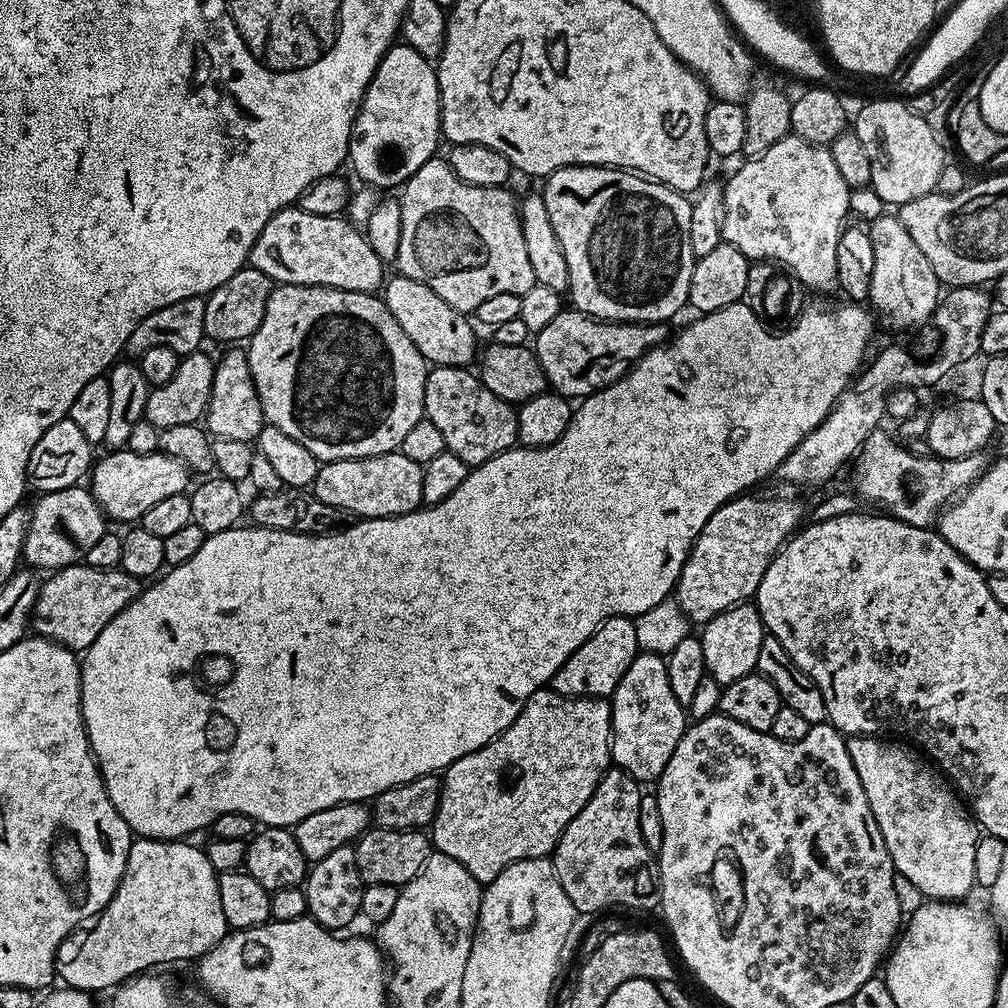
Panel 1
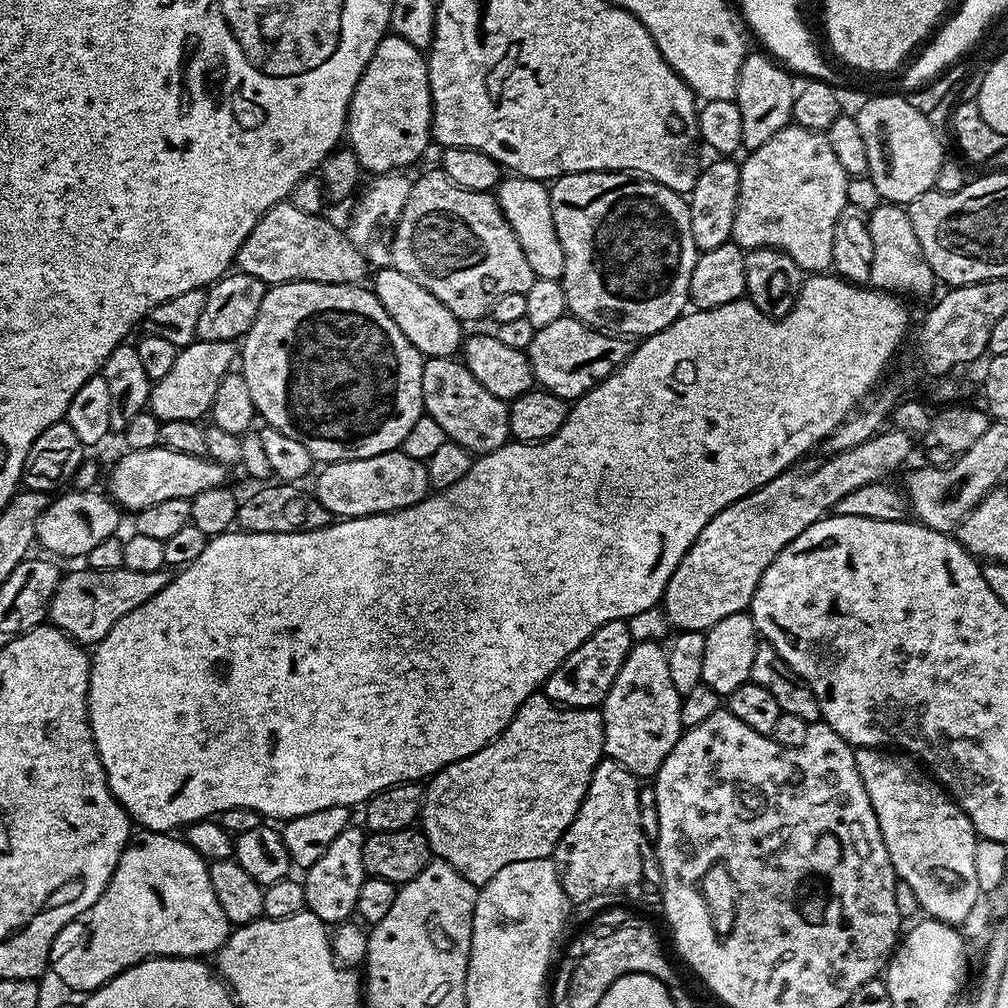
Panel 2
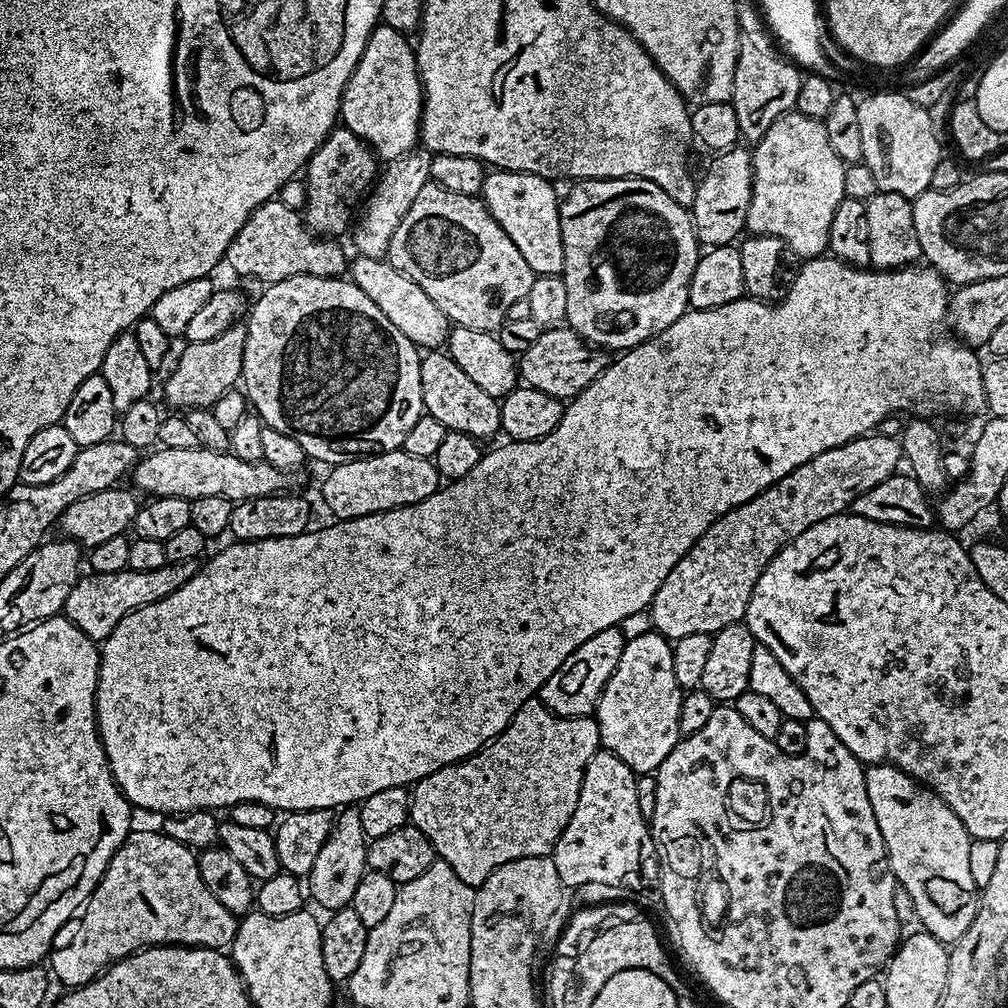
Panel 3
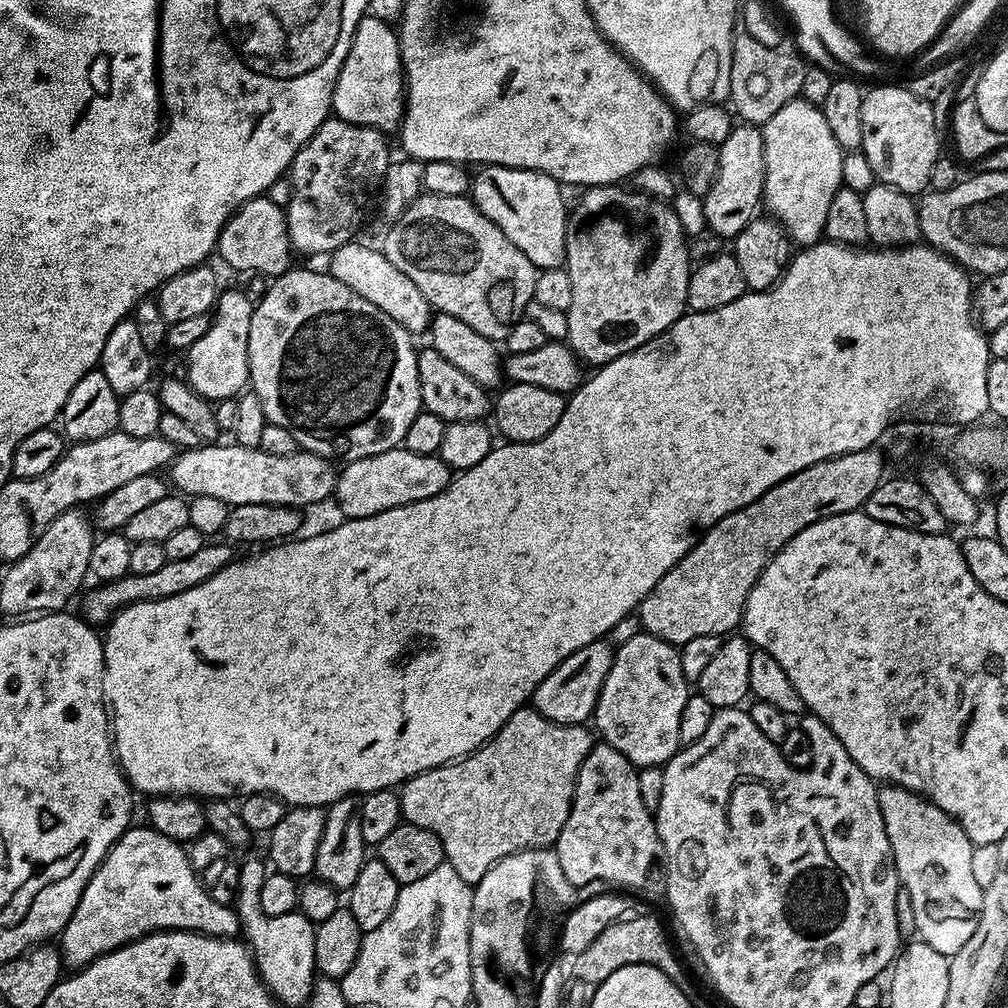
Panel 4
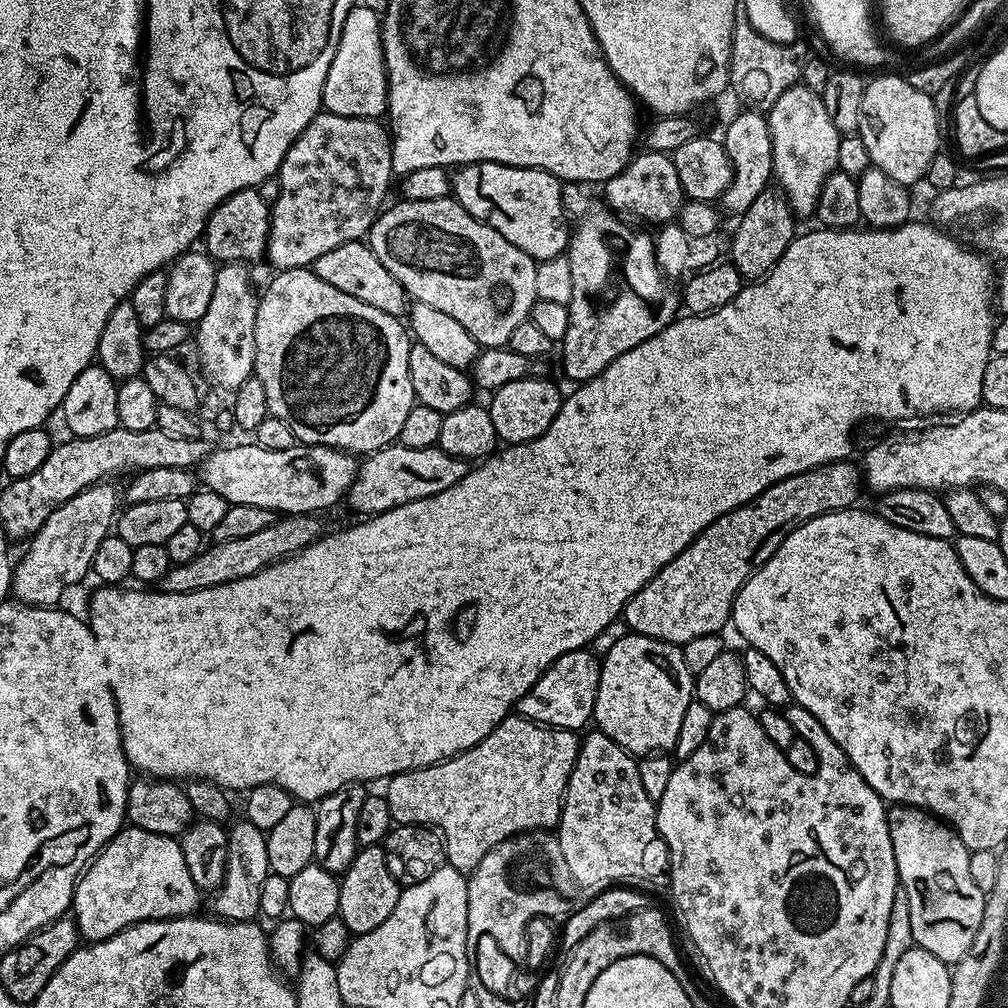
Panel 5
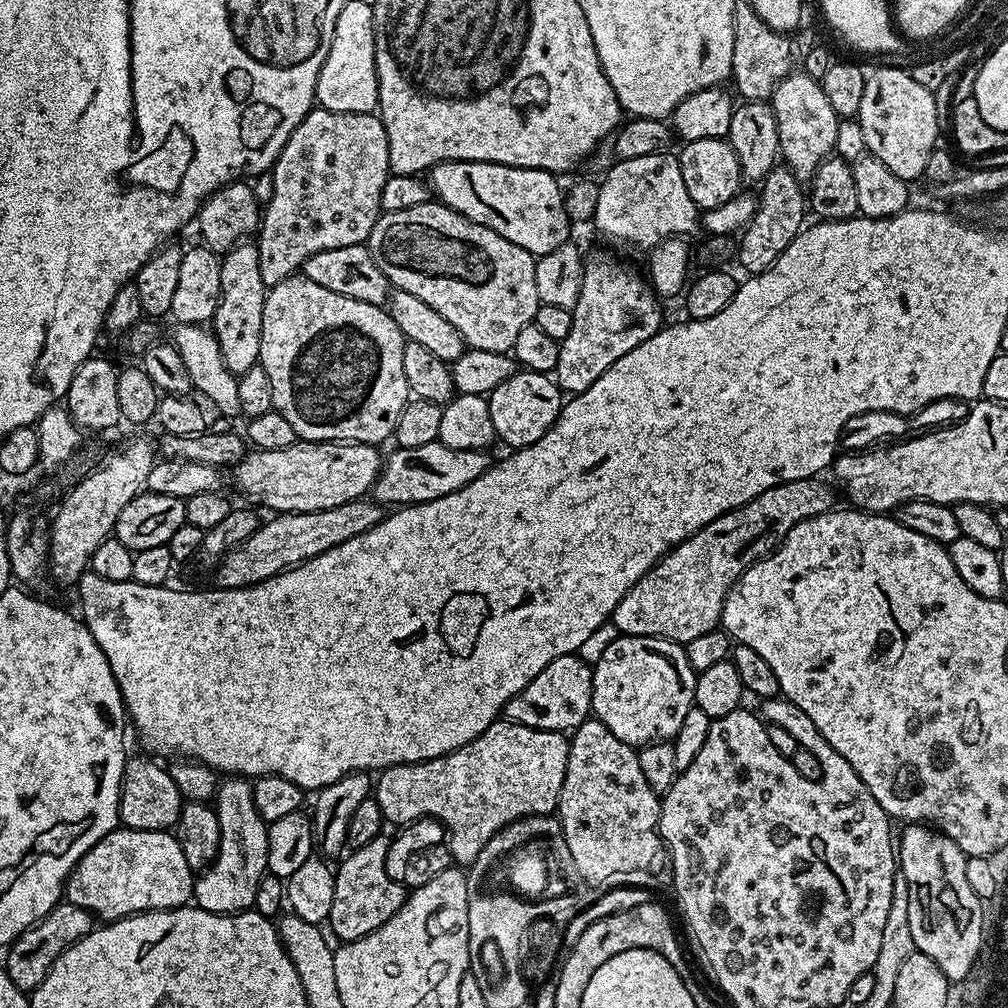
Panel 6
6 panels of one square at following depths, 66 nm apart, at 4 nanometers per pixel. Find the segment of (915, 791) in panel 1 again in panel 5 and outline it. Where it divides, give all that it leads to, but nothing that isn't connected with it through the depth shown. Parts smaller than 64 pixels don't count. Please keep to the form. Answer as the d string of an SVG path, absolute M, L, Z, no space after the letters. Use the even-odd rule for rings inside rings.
M892 806L887 809L890 842L894 846L896 875L899 887L904 888L910 902L910 930L913 941L945 964L955 965L970 950L970 942L978 934L978 926L984 913L985 893L974 886L970 878L970 853L968 847L956 837L955 832L938 816L923 808Z

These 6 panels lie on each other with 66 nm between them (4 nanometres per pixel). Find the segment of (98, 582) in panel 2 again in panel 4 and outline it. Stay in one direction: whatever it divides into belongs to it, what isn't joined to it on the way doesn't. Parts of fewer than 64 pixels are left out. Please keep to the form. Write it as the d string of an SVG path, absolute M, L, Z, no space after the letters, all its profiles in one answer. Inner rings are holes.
M220 542L205 543L202 550L189 554L188 557L182 558L178 562L169 560L157 572L138 574L137 576L129 574L111 582L101 583L99 586L96 586L100 588L94 589L84 600L83 619L93 626L104 626L127 604L170 598L174 594L182 594L186 590L190 590L194 586L206 582L206 578L218 574L218 570L222 570L226 565L231 564L234 559L234 553L232 553L234 548L231 543L216 543Z

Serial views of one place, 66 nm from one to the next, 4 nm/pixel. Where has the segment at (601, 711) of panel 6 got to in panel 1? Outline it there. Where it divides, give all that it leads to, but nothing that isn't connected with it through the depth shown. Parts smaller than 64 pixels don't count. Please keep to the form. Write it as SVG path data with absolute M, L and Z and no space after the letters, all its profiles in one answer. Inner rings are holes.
M641 651L630 662L630 670L622 674L622 682L612 691L612 764L628 772L637 782L659 781L670 754L684 737L686 723L685 705L674 698L670 690L668 665L663 655Z

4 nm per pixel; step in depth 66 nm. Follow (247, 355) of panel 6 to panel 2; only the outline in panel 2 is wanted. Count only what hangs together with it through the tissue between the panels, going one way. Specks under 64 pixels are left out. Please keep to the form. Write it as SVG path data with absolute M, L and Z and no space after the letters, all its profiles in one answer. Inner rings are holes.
M197 339L195 344L187 344L185 348L177 351L174 358L174 367L166 373L166 378L155 381L152 393L148 395L147 411L153 412L161 422L186 422L187 420L199 421L200 416L207 417L212 410L212 403L218 394L218 386L233 371L238 360L238 348L233 341Z

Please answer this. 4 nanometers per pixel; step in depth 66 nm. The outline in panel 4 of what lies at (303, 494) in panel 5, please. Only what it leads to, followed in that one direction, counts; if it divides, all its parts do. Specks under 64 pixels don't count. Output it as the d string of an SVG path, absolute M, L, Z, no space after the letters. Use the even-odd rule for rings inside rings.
M208 442L199 448L189 448L181 451L170 465L170 484L177 493L191 498L210 494L214 498L222 498L229 506L233 504L290 504L305 506L304 504L320 504L331 497L336 490L337 469L333 461L326 456L319 456L313 452L298 450L289 456L275 456L266 454L261 448L247 448L235 442L220 444Z

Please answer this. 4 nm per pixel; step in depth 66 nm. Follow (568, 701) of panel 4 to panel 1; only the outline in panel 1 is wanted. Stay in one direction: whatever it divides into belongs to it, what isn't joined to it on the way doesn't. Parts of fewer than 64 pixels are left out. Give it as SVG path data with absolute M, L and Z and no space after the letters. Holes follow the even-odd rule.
M615 616L597 626L594 634L562 662L560 669L552 675L550 687L560 696L611 697L618 682L622 682L622 674L630 670L630 662L634 662L640 651L633 617Z

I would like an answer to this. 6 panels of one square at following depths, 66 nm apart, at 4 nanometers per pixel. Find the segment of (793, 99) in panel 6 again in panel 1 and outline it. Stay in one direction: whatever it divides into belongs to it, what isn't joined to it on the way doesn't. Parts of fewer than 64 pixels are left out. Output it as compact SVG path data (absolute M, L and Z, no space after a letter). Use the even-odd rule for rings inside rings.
M789 134L761 156L743 162L724 184L721 241L742 250L749 262L770 260L791 273L801 285L804 283L816 292L835 293L838 238L850 216L850 189L842 182L831 151Z

